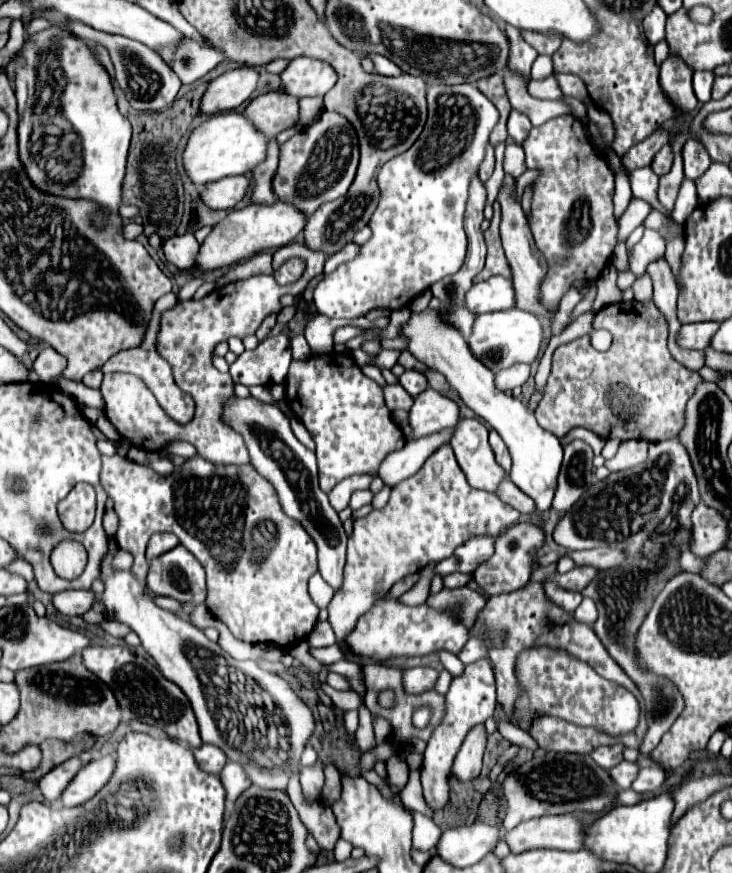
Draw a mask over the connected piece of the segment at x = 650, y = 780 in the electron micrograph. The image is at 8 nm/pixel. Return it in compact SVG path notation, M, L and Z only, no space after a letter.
M642 768L638 778L632 782L632 790L634 792L652 792L658 790L664 784L664 776L666 772L662 768Z

